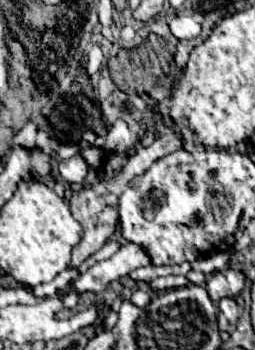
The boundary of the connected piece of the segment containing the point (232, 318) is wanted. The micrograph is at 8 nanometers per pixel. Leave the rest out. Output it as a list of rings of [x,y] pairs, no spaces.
[[[226,297],[218,303],[218,309],[220,309],[220,313],[218,313],[220,329],[232,333],[236,329],[236,323],[238,323],[238,305],[236,305],[236,301]]]

